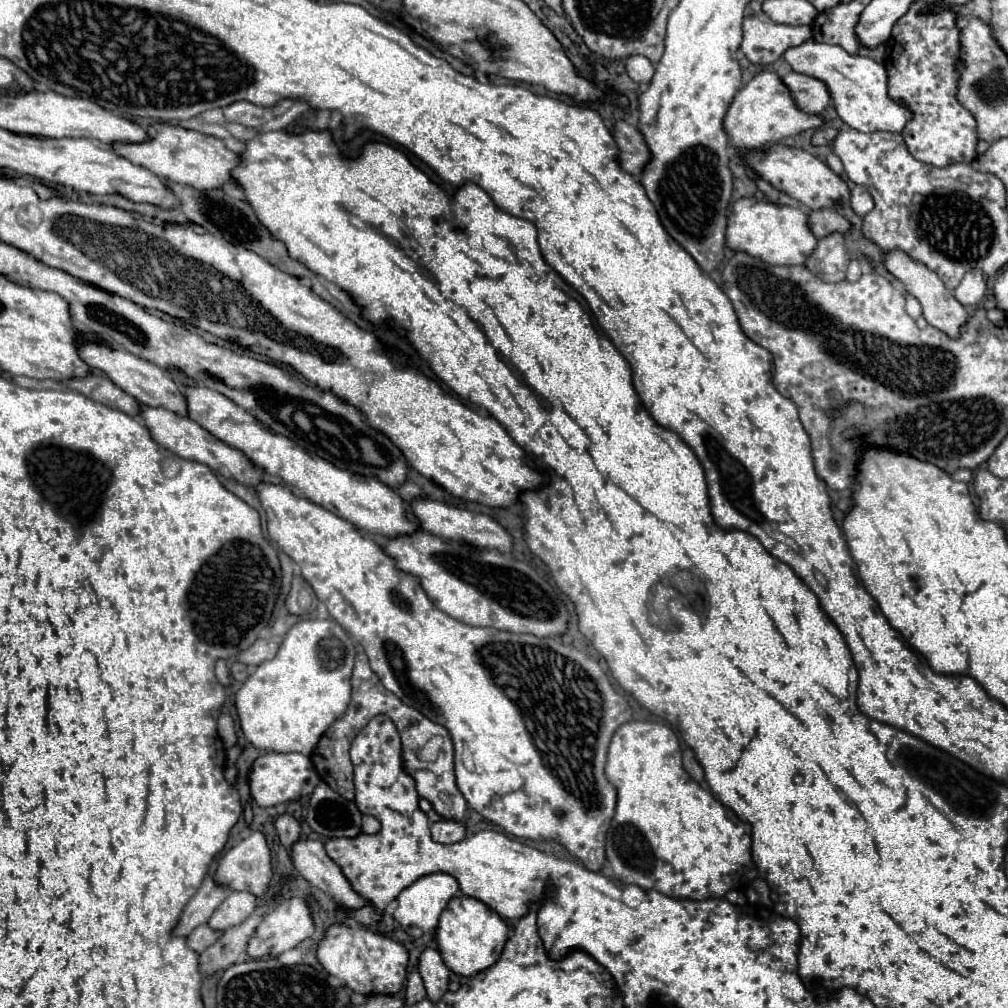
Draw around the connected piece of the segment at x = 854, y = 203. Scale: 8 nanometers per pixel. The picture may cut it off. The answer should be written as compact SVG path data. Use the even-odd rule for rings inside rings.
M853 186L851 188L851 208L859 214L859 216L865 216L873 210L875 202L869 194L869 190L865 186Z

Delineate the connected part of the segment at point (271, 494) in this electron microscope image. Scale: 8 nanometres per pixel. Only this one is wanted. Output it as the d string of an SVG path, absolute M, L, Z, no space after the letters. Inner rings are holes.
M263 482L255 490L267 512L269 538L299 564L303 578L313 586L331 618L345 626L345 632L365 648L369 664L383 686L407 702L407 706L449 730L455 744L457 788L469 808L513 836L531 840L555 838L589 870L597 872L605 862L605 834L617 802L617 790L605 776L607 750L615 730L633 718L629 702L615 692L605 672L601 676L601 666L555 638L473 628L447 616L429 602L415 576L397 572L395 562L383 548L347 520L305 498L291 496L291 490L277 482ZM559 810L563 810L563 818L557 818Z

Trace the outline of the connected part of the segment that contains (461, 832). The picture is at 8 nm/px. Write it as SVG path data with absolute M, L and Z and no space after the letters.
M439 820L431 824L431 836L435 842L453 844L465 838L465 826L457 820Z

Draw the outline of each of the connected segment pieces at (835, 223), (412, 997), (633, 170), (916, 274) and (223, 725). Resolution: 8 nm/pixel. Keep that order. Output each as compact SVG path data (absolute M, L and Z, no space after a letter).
M831 208L809 212L809 224L811 224L811 230L813 230L813 234L817 238L825 238L825 236L829 236L833 232L847 234L847 232L853 230L851 222L845 216L831 210Z
M413 970L407 980L407 1004L415 1004L415 1002L423 1000L425 996L427 996L427 992L423 986L423 978L419 976L417 970Z
M617 120L611 134L619 148L619 154L617 154L619 166L627 174L637 178L649 160L649 148L647 148L643 136L639 134L639 130L635 126L627 124L625 120Z
M901 250L883 252L883 264L885 264L887 272L891 272L891 274L903 284L905 294L915 296L915 298L921 302L921 306L923 306L923 316L925 316L925 320L927 320L931 326L943 330L943 332L945 332L947 336L951 336L951 338L959 336L959 328L965 324L965 320L967 320L969 314L967 314L965 306L945 288L945 284L939 280L939 276L937 276L933 270L929 270L925 264L913 260L911 256L907 256L907 254L901 252Z
M221 714L221 716L219 716L219 720L217 720L217 732L219 732L225 748L235 746L237 734L235 734L235 726L233 726L233 720L231 720L229 714Z

